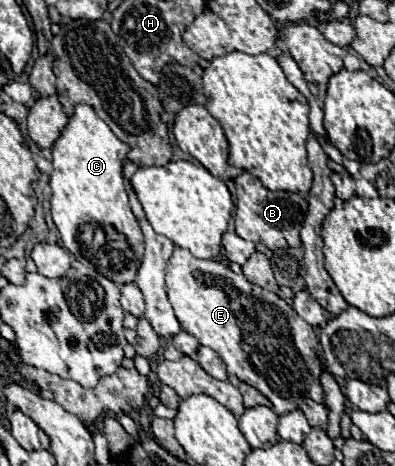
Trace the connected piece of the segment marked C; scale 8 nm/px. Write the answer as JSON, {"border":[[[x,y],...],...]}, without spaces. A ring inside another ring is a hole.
{"border":[[[79,104],[53,146],[53,174],[49,182],[53,188],[51,214],[65,248],[79,262],[91,262],[115,284],[135,280],[145,250],[143,234],[131,212],[121,176],[127,152],[129,146],[111,132],[95,110],[87,104]],[[107,226],[113,228],[115,234],[105,232]]]}

